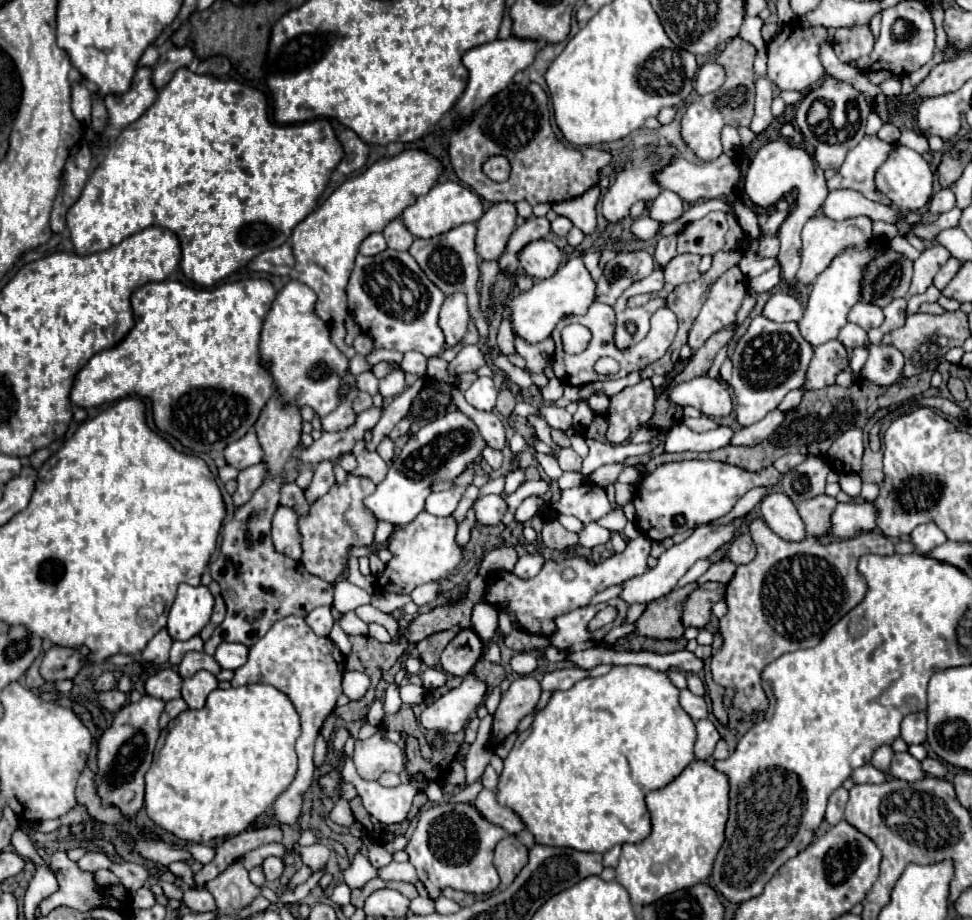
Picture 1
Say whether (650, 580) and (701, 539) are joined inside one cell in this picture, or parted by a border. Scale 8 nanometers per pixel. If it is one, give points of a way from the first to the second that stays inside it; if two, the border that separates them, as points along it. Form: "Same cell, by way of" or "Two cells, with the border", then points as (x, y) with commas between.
Same cell, by way of (677, 555)

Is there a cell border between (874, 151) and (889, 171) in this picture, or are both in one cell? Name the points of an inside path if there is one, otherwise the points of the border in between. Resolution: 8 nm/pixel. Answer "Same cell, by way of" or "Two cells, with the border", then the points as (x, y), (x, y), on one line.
Two cells, with the border (892, 205), (890, 199), (878, 190), (875, 183), (875, 175), (878, 168), (886, 161), (888, 154), (893, 149), (893, 145)

